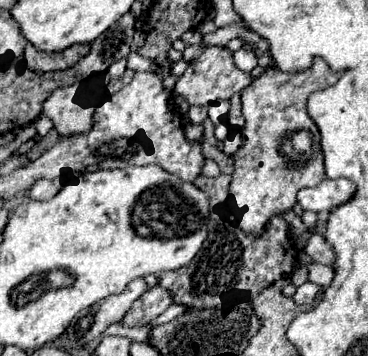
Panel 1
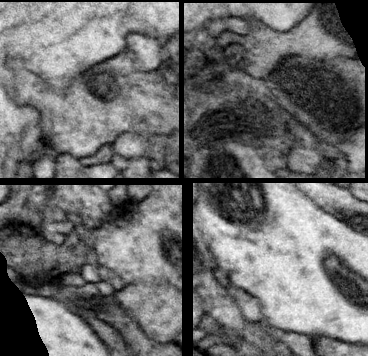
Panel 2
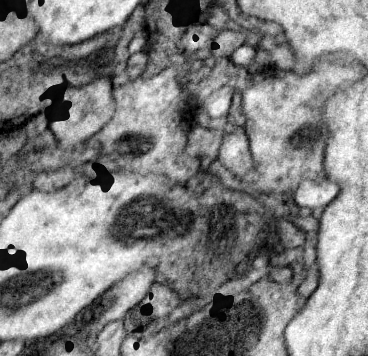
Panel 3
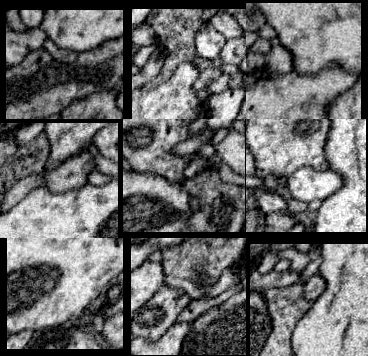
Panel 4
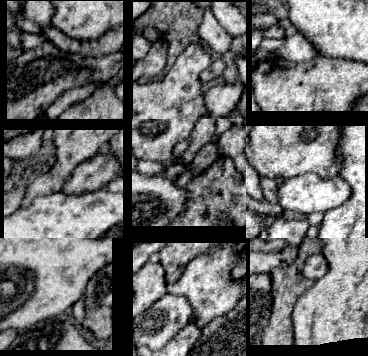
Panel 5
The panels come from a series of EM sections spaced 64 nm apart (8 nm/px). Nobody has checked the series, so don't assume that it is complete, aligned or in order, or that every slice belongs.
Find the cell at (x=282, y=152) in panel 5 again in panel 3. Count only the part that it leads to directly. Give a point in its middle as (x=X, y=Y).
(x=286, y=128)

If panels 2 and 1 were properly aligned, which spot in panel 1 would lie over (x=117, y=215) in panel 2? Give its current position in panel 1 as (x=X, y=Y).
(x=180, y=107)

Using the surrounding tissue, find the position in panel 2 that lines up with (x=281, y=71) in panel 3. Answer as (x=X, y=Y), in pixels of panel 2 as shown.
(x=43, y=131)

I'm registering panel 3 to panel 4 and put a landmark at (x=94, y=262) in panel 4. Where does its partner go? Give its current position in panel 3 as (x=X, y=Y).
(x=87, y=269)

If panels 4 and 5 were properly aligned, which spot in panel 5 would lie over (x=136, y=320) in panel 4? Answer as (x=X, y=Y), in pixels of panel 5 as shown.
(x=138, y=326)

